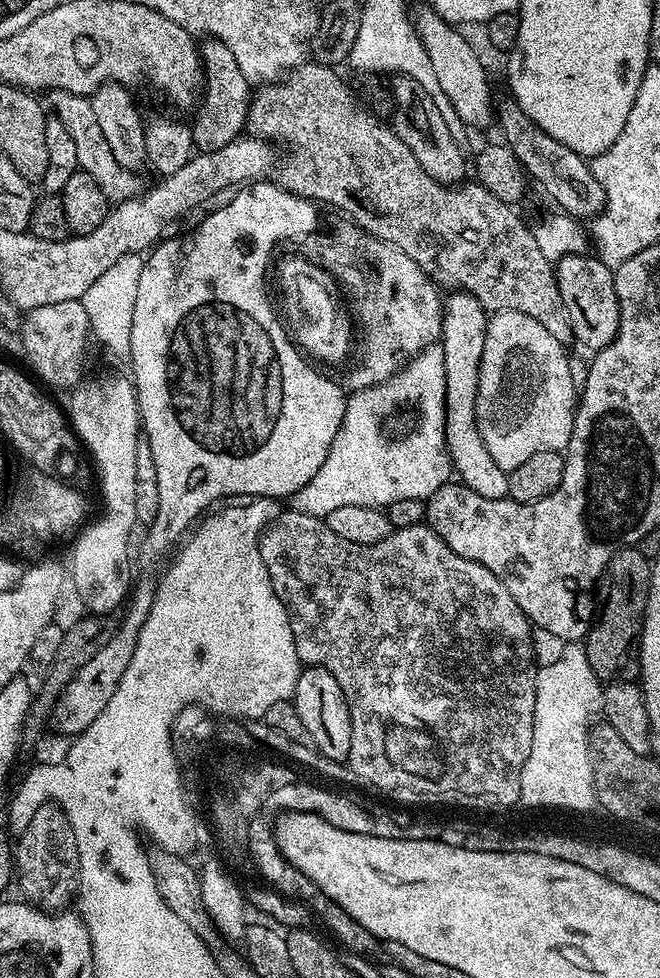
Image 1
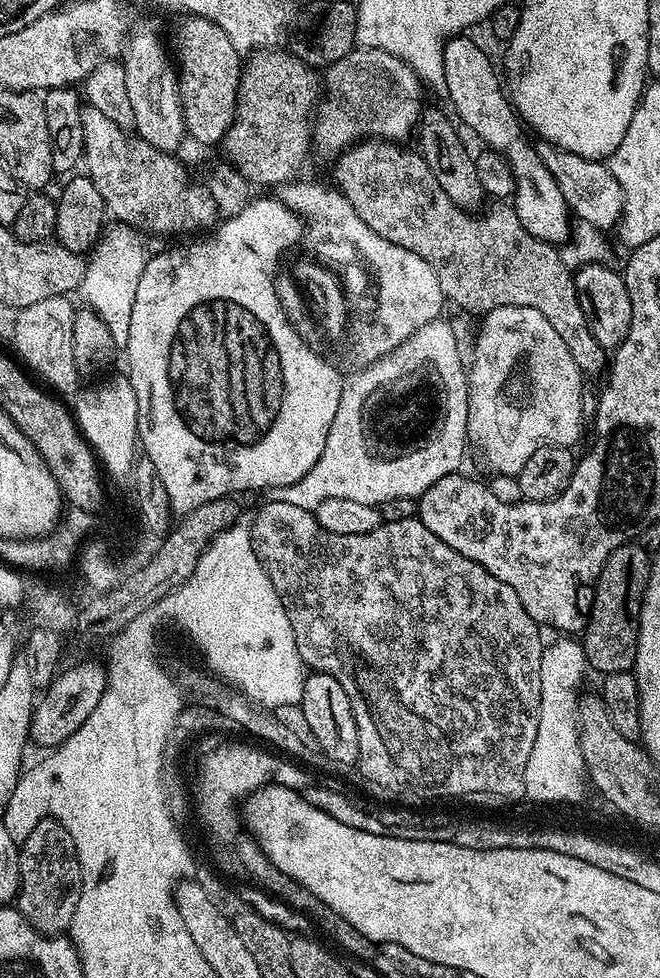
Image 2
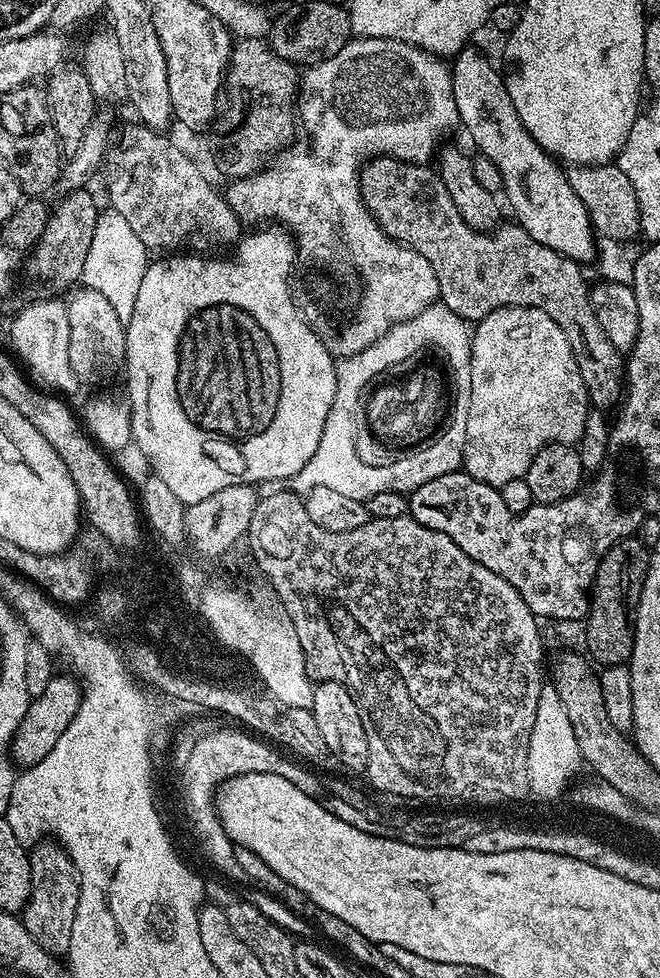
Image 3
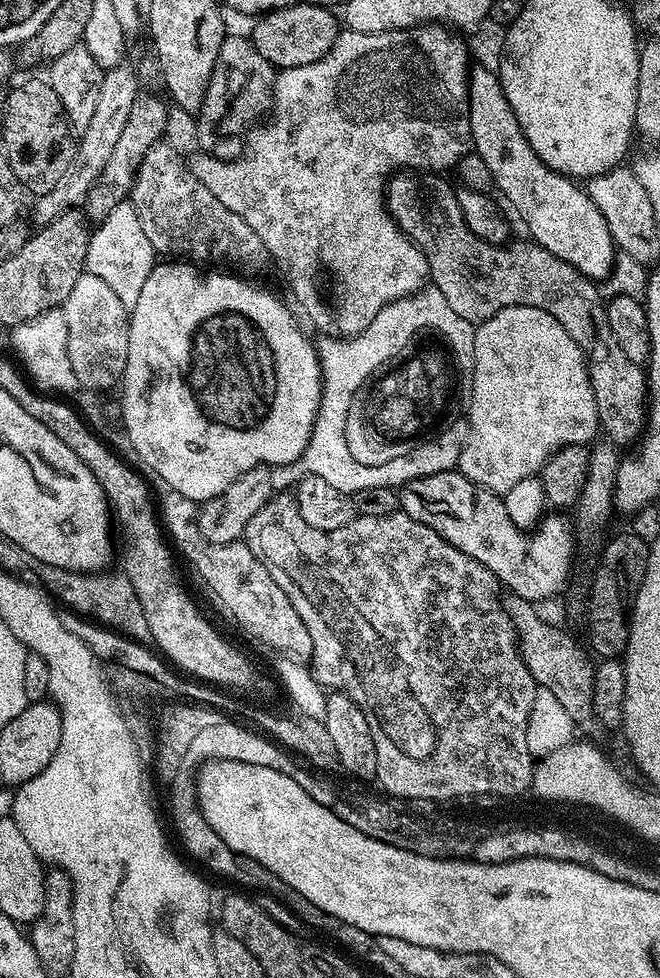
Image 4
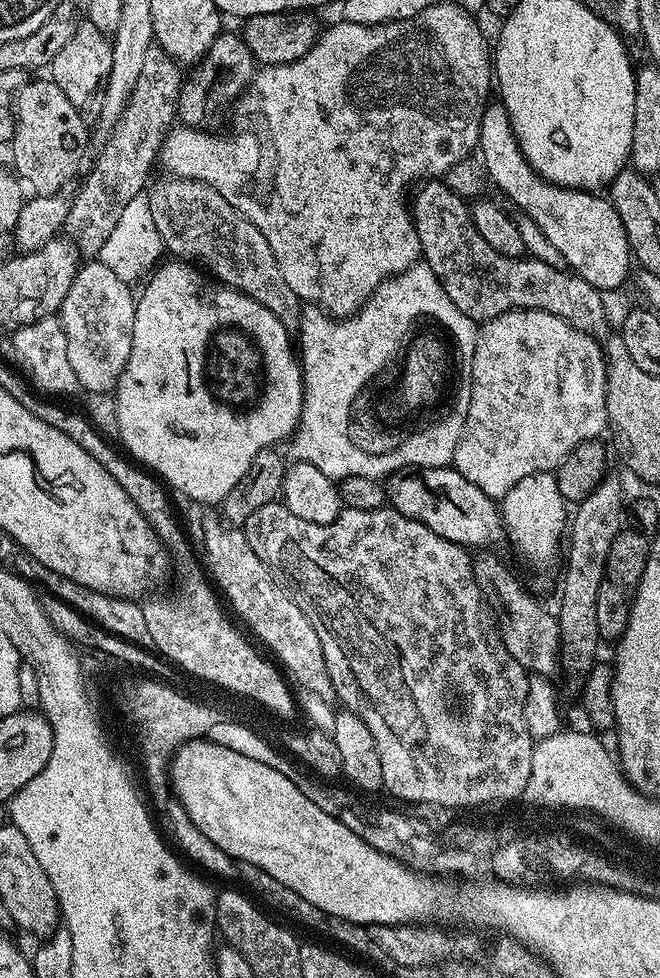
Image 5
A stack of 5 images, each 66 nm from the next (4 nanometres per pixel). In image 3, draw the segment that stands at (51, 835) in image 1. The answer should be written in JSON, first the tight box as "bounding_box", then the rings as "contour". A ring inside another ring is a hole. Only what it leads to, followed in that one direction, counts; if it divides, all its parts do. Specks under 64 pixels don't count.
{"bounding_box":[20,840,80,956],"contour":[[[42,840],[37,844],[39,845],[32,846],[29,851],[30,898],[21,911],[20,919],[26,926],[27,933],[44,950],[55,956],[64,956],[68,953],[71,931],[74,928],[80,897],[80,878],[68,852],[56,841]]]}

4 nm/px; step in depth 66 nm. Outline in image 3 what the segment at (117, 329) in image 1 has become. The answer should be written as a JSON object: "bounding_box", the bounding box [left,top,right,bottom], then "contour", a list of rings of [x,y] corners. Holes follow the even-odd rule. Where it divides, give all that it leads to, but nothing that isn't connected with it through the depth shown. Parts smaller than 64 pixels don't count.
{"bounding_box":[81,206,149,322],"contour":[[[111,206],[105,207],[94,228],[93,241],[90,242],[89,253],[86,254],[81,283],[102,294],[112,304],[118,318],[126,322],[134,314],[135,299],[138,298],[139,287],[142,286],[143,275],[149,263],[149,249],[134,234],[126,218]]]}

